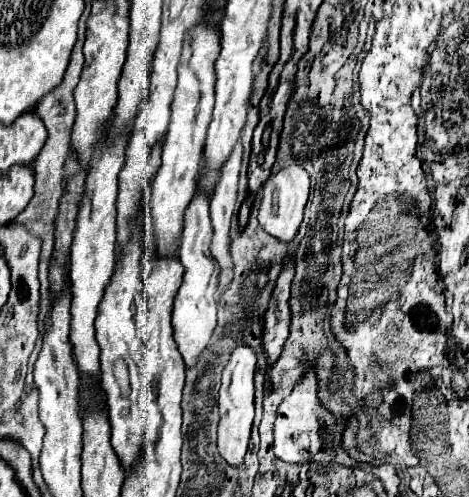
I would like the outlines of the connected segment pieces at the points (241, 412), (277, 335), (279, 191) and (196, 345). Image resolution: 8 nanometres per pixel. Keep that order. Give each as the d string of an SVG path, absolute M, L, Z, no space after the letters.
M245 341L233 349L231 359L229 359L227 367L223 369L223 383L219 389L219 413L221 413L219 453L231 465L243 463L243 457L247 453L249 433L251 433L251 423L253 423L253 411L255 411L255 407L253 407L253 397L255 397L253 375L255 375L255 369L257 369L257 353Z
M289 255L285 259L285 267L273 289L269 309L265 315L263 343L265 343L265 351L269 355L269 365L273 365L279 359L281 347L283 347L285 339L289 337L289 323L291 323L289 289L291 289L293 275L295 275L295 255Z
M293 163L289 167L279 169L277 173L271 173L267 181L261 185L263 195L261 195L261 207L259 207L259 223L261 227L281 239L281 241L293 241L301 221L303 221L303 209L309 199L309 173L305 171L303 165Z
M195 195L185 211L185 229L181 237L179 247L179 261L185 267L183 283L177 291L175 305L173 305L173 337L175 343L185 359L185 365L197 365L203 349L209 345L209 339L217 325L217 277L219 277L219 265L215 265L215 259L209 251L211 243L211 221L209 221L209 197L207 195Z

